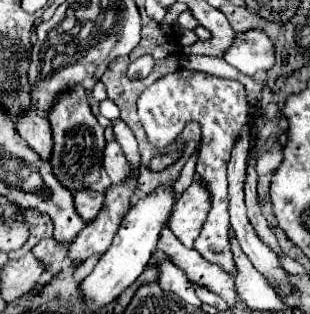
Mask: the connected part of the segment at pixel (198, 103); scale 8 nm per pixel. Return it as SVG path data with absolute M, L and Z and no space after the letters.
M180 71L158 79L150 85L138 99L138 115L142 119L148 141L156 149L166 149L176 141L188 121L198 121L201 126L202 147L196 163L195 172L204 175L202 181L208 183L212 193L212 209L204 223L200 237L196 239L196 251L210 263L220 265L226 273L236 273L236 263L232 255L232 225L228 213L228 181L226 163L230 159L230 149L238 139L242 125L246 125L248 103L246 91L238 81L228 81L222 77L212 77L208 73Z

